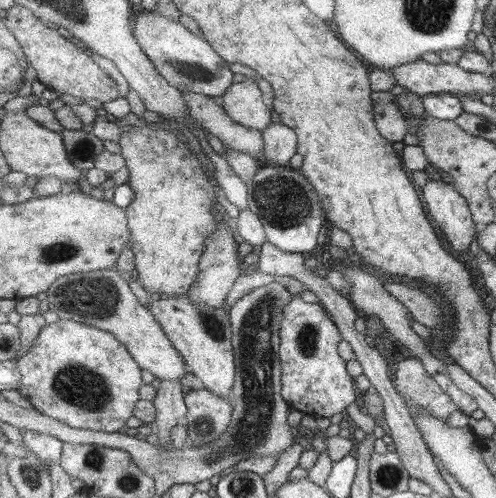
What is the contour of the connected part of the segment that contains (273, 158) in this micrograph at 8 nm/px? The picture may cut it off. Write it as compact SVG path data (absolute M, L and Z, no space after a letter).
M283 123L272 124L263 131L265 141L264 157L271 164L288 166L291 158L298 153L298 136L293 128Z

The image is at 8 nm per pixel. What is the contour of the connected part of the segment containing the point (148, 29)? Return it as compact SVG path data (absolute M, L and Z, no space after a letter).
M142 11L133 19L133 32L143 51L155 64L157 71L182 93L195 92L213 98L223 97L238 81L236 74L204 36L196 36L175 20L169 20L157 12Z

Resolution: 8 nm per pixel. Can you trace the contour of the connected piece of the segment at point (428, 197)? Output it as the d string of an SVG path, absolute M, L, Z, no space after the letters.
M430 180L421 190L430 216L433 217L435 224L445 234L447 241L451 245L451 249L459 253L467 252L469 246L471 246L471 242L473 242L473 236L479 232L476 219L469 208L469 202L447 182Z

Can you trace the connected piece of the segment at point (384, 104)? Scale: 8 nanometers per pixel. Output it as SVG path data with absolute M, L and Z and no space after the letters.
M374 92L375 121L379 133L391 142L403 142L408 123L397 108L395 96L387 92Z

